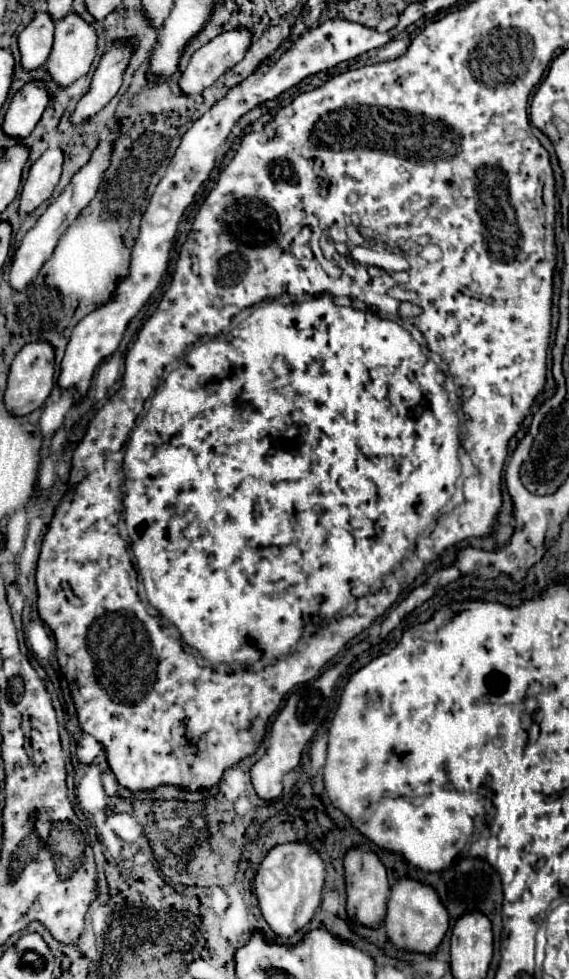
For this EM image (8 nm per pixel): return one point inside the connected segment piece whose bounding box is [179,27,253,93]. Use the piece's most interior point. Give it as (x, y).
(210, 62)

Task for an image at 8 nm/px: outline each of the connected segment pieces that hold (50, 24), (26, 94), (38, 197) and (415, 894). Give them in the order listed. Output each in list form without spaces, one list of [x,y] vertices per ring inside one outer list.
[[[43,11],[37,13],[33,21],[19,33],[21,65],[25,69],[37,69],[47,63],[53,47],[53,31],[55,21],[47,11]]]
[[[41,79],[29,81],[11,99],[9,109],[5,113],[3,131],[9,137],[25,139],[33,131],[37,121],[41,119],[47,103],[49,103],[49,93],[47,93],[45,83]]]
[[[59,147],[47,149],[29,169],[27,183],[21,191],[21,203],[19,213],[27,215],[33,209],[37,209],[43,201],[47,201],[59,183],[63,169],[63,151]]]
[[[397,879],[391,887],[391,897],[387,903],[385,915],[385,929],[389,939],[399,949],[413,949],[419,953],[431,953],[441,943],[445,931],[449,927],[449,915],[443,907],[435,887],[421,883],[417,879]]]

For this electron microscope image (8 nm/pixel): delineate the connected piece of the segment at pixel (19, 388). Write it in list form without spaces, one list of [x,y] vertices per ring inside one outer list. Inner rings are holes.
[[[49,341],[27,343],[13,359],[9,371],[9,383],[5,391],[5,407],[13,415],[29,415],[39,409],[53,391],[53,373],[55,373],[55,349]]]

